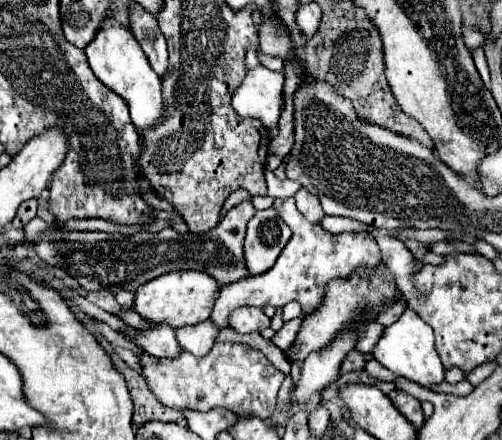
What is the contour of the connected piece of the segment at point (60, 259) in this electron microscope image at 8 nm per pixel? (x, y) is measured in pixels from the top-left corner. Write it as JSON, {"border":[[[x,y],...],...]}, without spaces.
{"border":[[[242,201],[240,205],[232,207],[226,217],[206,235],[182,235],[176,233],[172,227],[162,229],[160,233],[138,231],[132,235],[104,231],[64,231],[56,225],[48,225],[40,217],[34,217],[24,227],[24,239],[32,245],[32,249],[44,263],[64,269],[70,277],[78,281],[84,291],[134,291],[138,285],[158,275],[180,269],[204,271],[218,283],[224,283],[226,279],[250,277],[246,275],[246,265],[242,263],[242,239],[254,211],[256,209],[250,201]]]}

